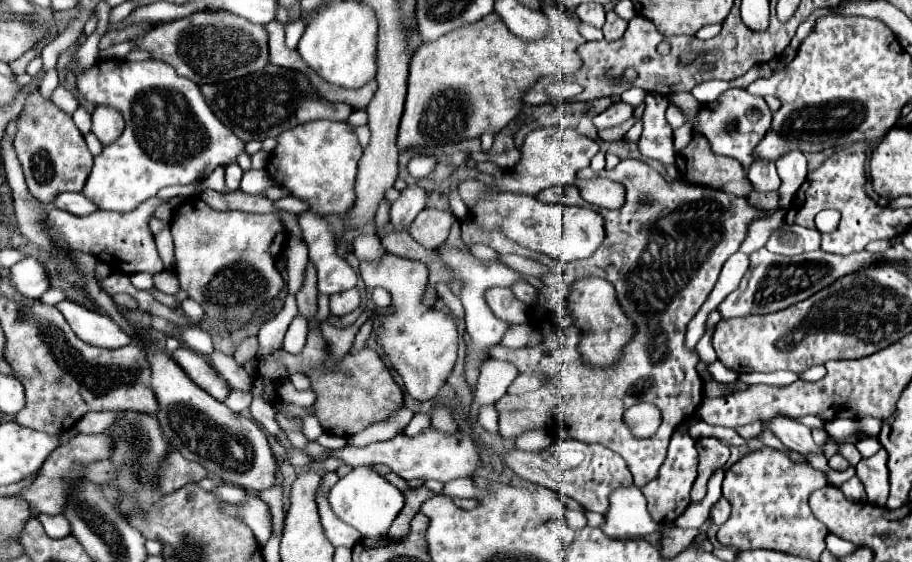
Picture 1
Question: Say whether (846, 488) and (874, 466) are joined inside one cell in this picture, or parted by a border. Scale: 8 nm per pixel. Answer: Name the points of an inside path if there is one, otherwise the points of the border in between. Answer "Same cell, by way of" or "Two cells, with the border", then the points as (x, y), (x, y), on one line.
Two cells, with the border (856, 475), (861, 480), (861, 483), (865, 485), (867, 502)

